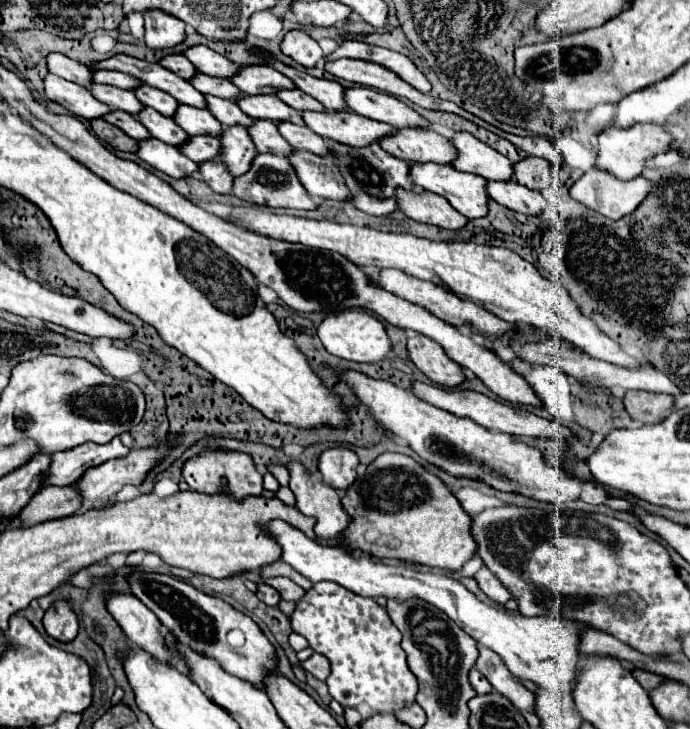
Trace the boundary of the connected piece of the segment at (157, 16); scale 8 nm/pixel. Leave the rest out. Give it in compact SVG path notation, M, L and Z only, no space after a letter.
M158 9L154 11L146 11L144 13L144 21L146 21L146 45L152 51L158 49L172 49L176 45L180 45L186 39L186 31L184 31L184 21L162 13Z

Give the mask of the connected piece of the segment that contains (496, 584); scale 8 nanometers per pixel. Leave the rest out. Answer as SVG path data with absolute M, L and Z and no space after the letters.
M482 567L482 569L476 573L474 579L476 579L480 591L482 591L486 597L490 597L492 601L496 601L496 603L500 603L500 605L506 605L506 601L512 599L512 595L508 593L508 589L502 587L502 583L500 583L486 567Z

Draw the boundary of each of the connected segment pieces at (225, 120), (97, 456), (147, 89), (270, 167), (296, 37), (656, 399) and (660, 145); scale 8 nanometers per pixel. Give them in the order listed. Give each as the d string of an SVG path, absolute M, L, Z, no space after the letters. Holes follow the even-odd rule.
M206 95L206 101L208 101L210 113L212 113L224 127L230 127L230 125L250 127L250 125L252 125L252 117L244 115L244 111L240 111L240 107L238 107L234 101L216 99L216 97L212 97L212 95Z
M116 437L110 443L96 445L96 443L84 443L72 451L60 451L54 453L50 459L50 469L42 479L42 487L46 485L70 485L74 483L88 467L98 467L100 463L106 463L110 459L126 457L128 449L122 445L122 441Z
M142 85L142 87L138 87L134 93L136 93L136 97L138 97L144 105L156 109L158 113L162 113L162 115L166 115L166 117L172 117L172 115L176 113L176 107L180 105L176 99L172 99L172 95L160 91L160 89L154 89L154 87L150 87L150 85Z
M258 153L250 171L242 177L234 179L234 195L256 205L266 205L266 207L286 207L286 209L306 209L314 211L318 209L318 201L314 201L308 191L304 191L304 185L300 183L292 163L288 163L286 157L276 157L268 153ZM268 187L268 191L264 191Z
M290 31L286 33L282 45L280 45L282 53L292 57L296 63L300 63L302 67L314 67L322 61L322 49L318 45L318 41L314 41L308 33L304 31Z
M626 391L624 407L634 421L652 425L666 419L666 415L674 409L674 397L648 391Z
M638 123L630 129L616 129L610 127L604 133L598 135L598 161L596 165L600 169L610 171L612 175L616 175L622 181L634 179L638 175L644 173L646 169L646 161L660 155L660 153L668 153L672 151L674 137L664 129L664 125L656 125L656 123Z

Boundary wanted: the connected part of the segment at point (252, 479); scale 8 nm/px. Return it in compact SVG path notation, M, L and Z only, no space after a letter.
M204 451L200 457L194 457L184 465L182 477L190 489L198 493L228 493L236 501L262 493L262 475L254 467L252 457L238 451Z

